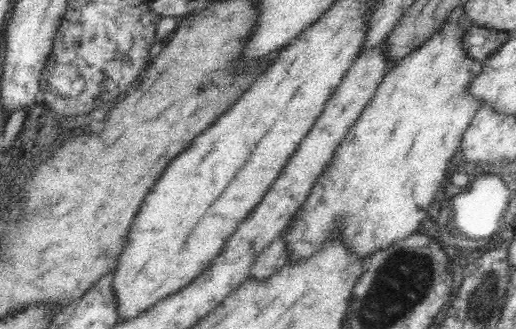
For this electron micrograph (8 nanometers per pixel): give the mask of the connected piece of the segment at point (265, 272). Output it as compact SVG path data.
M283 234L277 237L257 258L250 268L251 279L264 281L272 277L285 266L287 261L287 249Z

